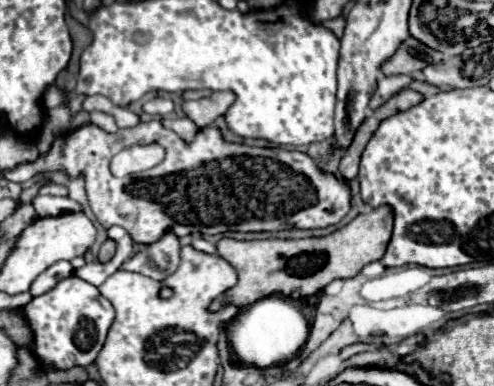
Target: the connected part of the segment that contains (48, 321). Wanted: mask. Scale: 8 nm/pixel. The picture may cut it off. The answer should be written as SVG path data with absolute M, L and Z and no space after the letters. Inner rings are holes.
M75 275L63 279L51 291L35 297L23 307L23 315L31 323L37 357L57 369L69 369L75 365L89 367L99 355L115 319L113 305L103 301L99 289Z

